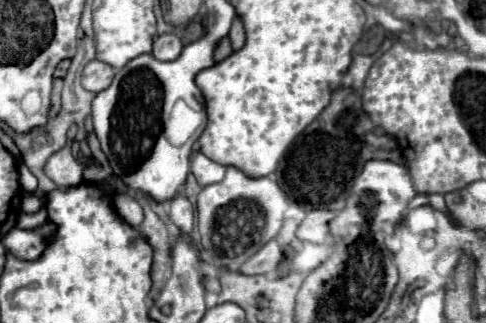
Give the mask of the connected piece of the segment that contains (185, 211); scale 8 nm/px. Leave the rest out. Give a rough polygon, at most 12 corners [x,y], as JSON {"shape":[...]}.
{"shape":[[185,196],[171,200],[171,222],[189,234],[193,206]]}

